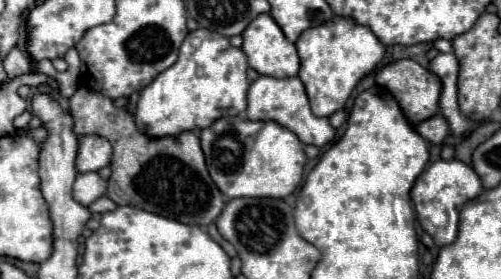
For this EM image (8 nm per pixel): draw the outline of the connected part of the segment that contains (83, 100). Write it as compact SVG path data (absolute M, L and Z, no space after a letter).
M79 88L69 100L69 112L75 120L75 134L103 136L113 144L111 160L111 186L121 204L133 204L147 212L157 212L165 218L173 218L185 224L197 224L207 228L221 214L225 200L207 172L205 158L199 146L199 138L193 132L181 132L179 136L147 138L137 128L127 126L127 112L117 108L113 100L93 92L91 88Z

